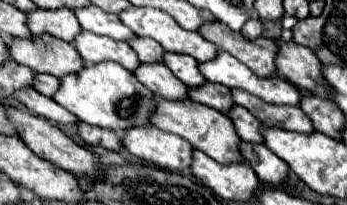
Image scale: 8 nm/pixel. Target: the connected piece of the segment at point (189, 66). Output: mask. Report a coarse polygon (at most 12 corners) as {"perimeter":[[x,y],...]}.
{"perimeter":[[164,53],[164,65],[188,87],[206,83],[190,55]]}

